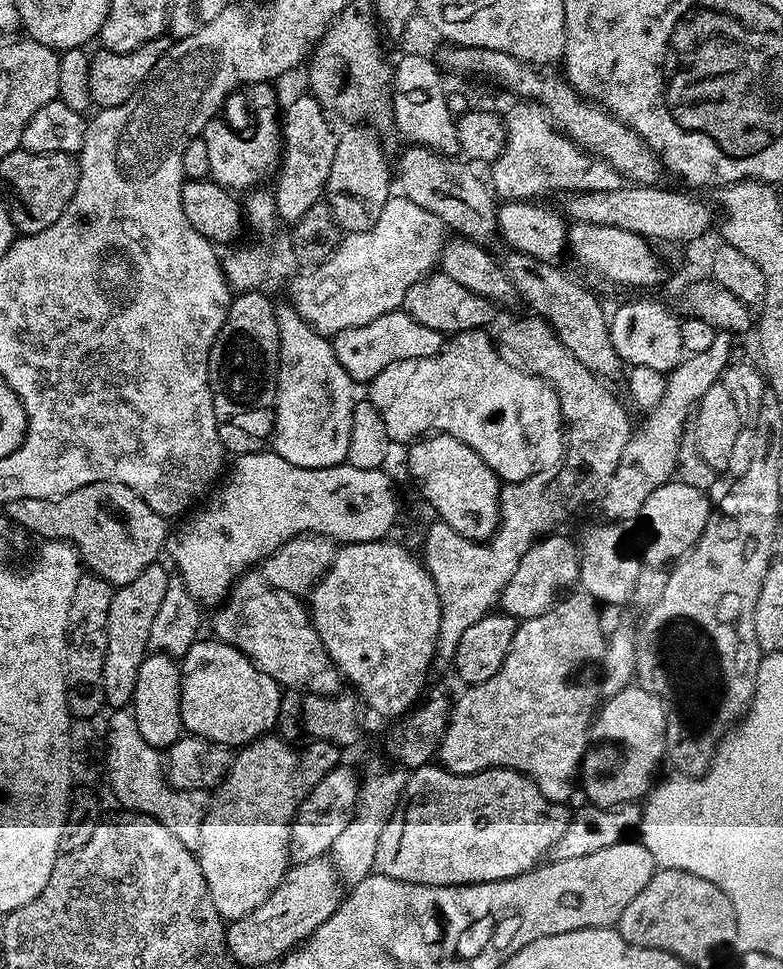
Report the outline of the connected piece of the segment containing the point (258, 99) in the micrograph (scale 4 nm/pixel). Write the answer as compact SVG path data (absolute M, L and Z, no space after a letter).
M265 82L262 84L253 84L251 85L250 92L252 92L252 133L249 136L239 136L238 133L235 132L234 129L231 128L228 124L223 124L223 119L217 118L215 120L211 120L208 125L204 128L202 133L202 138L206 142L206 151L210 154L210 170L212 171L211 179L215 180L216 183L221 184L223 188L227 188L229 190L237 190L236 188L242 188L241 190L249 190L253 189L257 186L263 185L265 183L268 171L275 169L277 167L278 161L282 156L282 120L278 115L278 108L276 112L276 96L272 93L273 85L271 83Z

